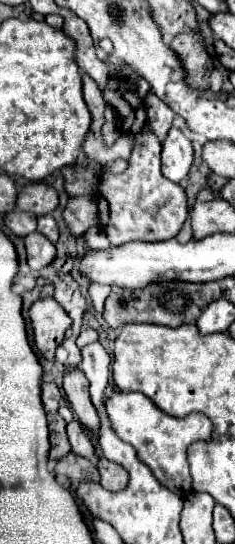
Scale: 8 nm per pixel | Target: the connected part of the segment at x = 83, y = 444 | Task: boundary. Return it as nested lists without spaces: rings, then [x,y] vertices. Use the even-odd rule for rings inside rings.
[[[71,421],[67,425],[67,437],[69,437],[69,443],[71,443],[71,451],[75,455],[81,455],[81,457],[87,457],[87,459],[91,459],[95,455],[95,449],[89,441],[89,435],[85,433],[85,429],[79,421]]]

